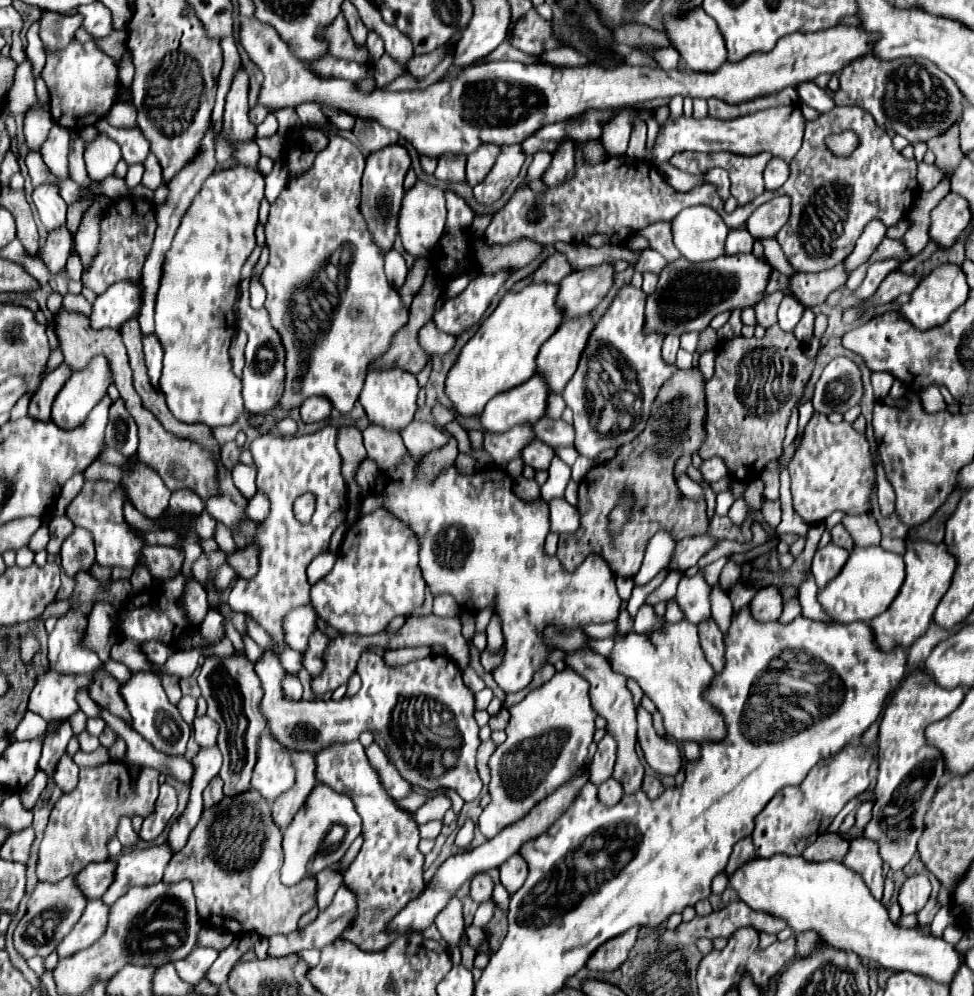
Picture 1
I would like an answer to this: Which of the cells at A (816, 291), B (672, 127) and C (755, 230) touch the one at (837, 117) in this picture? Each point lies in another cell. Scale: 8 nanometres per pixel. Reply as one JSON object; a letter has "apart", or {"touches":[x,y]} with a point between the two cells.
{"A":{"touches":[819,271]},"B":{"touches":[801,142]},"C":{"touches":[788,216]}}

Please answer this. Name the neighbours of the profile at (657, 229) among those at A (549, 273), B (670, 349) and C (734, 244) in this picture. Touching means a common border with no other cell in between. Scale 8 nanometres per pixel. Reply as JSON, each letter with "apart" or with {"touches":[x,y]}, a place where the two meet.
{"A":"apart","B":"apart","C":"apart"}

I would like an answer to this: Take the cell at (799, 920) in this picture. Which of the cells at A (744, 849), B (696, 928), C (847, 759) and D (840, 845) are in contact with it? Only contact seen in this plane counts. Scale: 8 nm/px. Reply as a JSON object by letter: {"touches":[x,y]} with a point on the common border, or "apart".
{"A":{"touches":[743,865]},"B":{"touches":[763,912]},"C":{"touches":[778,854]},"D":{"touches":[819,861]}}

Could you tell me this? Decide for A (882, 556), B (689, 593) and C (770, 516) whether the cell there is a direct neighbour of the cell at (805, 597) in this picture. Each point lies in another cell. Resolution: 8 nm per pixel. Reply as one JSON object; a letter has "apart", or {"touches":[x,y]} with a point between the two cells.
{"A":{"touches":[823,609]},"B":"apart","C":"apart"}

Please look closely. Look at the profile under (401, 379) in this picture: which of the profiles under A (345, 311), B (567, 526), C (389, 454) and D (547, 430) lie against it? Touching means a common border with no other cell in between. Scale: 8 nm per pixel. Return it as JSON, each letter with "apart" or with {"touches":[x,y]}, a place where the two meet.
{"A":{"touches":[362,384]},"B":"apart","C":{"touches":[385,428]},"D":"apart"}

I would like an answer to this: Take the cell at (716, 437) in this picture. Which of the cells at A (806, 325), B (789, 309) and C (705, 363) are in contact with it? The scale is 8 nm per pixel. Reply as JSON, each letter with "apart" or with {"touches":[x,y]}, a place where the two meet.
{"A":{"touches":[797,339]},"B":{"touches":[783,329]},"C":{"touches":[714,365]}}

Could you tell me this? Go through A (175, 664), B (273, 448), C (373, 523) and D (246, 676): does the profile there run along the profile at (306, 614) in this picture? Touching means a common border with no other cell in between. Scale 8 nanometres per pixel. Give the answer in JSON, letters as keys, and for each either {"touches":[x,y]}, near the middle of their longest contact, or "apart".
{"A":"apart","B":{"touches":[296,607]},"C":{"touches":[314,611]},"D":"apart"}

